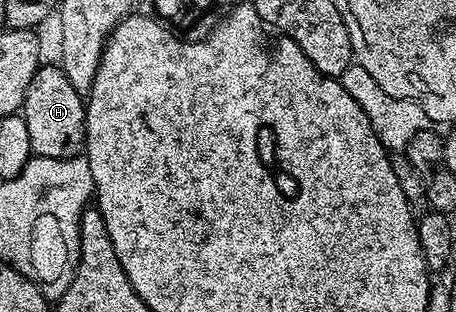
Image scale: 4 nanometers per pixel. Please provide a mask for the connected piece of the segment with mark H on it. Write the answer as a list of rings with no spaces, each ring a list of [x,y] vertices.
[[[41,65],[37,73],[33,73],[33,81],[29,81],[21,114],[29,133],[32,152],[36,156],[71,159],[84,150],[87,142],[87,109],[84,96],[73,89],[73,85],[69,85],[69,77],[65,77],[62,66],[54,66]]]

